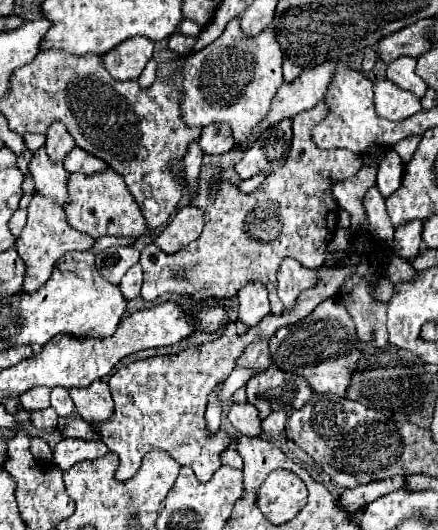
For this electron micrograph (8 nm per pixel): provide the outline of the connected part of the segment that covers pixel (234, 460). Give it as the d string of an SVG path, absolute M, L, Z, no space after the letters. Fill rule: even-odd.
M228 449L228 451L222 453L222 465L230 465L230 467L236 467L236 469L242 469L242 457L234 449Z

